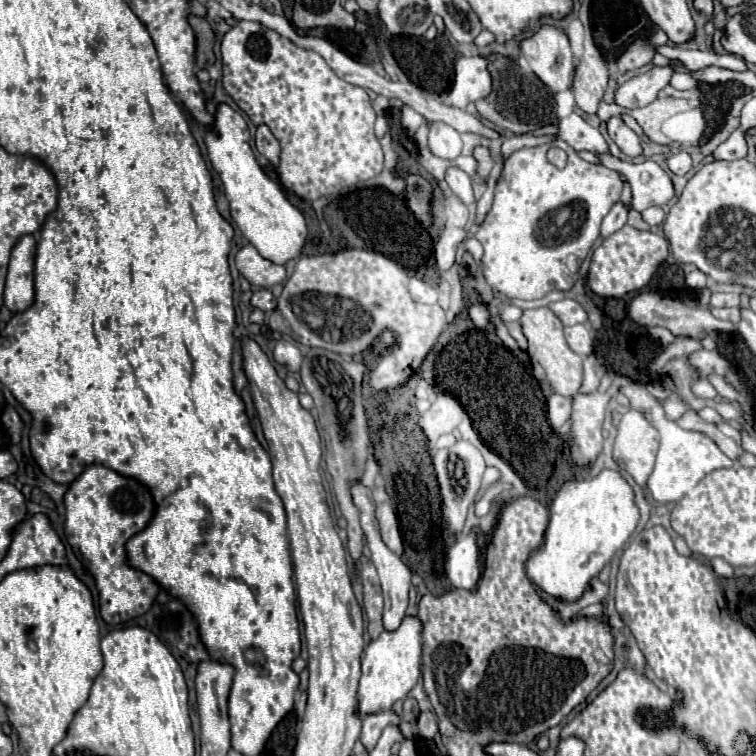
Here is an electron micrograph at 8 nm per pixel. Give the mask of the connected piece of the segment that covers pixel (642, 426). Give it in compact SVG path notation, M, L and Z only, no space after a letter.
M628 410L620 424L614 442L614 460L634 476L638 484L646 484L654 468L654 456L658 450L658 430L646 420L644 412Z

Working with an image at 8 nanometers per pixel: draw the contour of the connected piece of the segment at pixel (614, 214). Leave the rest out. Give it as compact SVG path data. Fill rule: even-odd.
M616 202L612 206L612 210L606 214L606 218L602 220L602 236L610 236L614 234L616 230L620 230L624 224L626 224L626 216L628 216L628 210L622 202Z

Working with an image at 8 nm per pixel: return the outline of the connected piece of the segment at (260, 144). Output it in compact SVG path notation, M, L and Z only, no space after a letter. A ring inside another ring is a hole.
M260 124L260 126L258 126L254 142L260 154L264 154L272 164L278 164L280 144L278 144L278 140L274 138L274 134L270 132L270 128L268 128L266 124Z

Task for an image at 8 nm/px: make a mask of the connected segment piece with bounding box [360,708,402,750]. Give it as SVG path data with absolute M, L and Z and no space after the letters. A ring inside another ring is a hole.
M392 708L386 710L386 712L376 712L376 714L370 714L370 716L362 716L362 734L360 734L360 740L362 744L372 750L382 734L382 730L388 726L388 724L400 724L402 722L402 716L396 714Z

